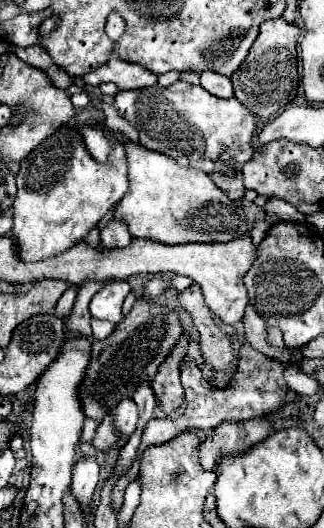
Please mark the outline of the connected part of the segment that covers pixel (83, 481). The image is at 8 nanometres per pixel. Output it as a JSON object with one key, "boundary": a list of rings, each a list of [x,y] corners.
{"boundary":[[[80,458],[72,470],[72,486],[70,492],[74,494],[80,510],[86,512],[94,500],[94,488],[98,484],[98,464],[94,458]]]}

